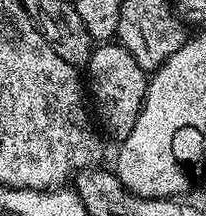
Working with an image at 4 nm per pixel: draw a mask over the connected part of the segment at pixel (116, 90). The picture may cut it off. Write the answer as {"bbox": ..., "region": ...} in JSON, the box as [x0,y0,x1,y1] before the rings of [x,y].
{"bbox":[87,41,148,142],"region":[[[105,41],[98,44],[89,55],[89,64],[87,72],[93,81],[92,87],[89,87],[91,99],[95,101],[97,113],[104,129],[115,138],[116,142],[125,141],[127,135],[131,133],[134,127],[135,119],[138,118],[142,103],[146,97],[146,87],[148,85],[148,74],[146,70],[139,67],[138,63],[132,58],[131,53],[120,45],[117,41]]]}

